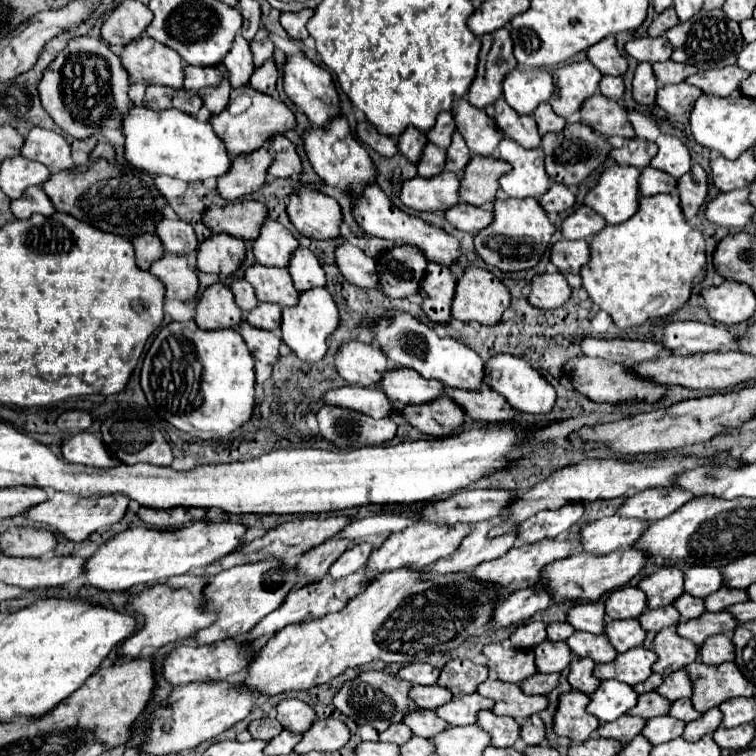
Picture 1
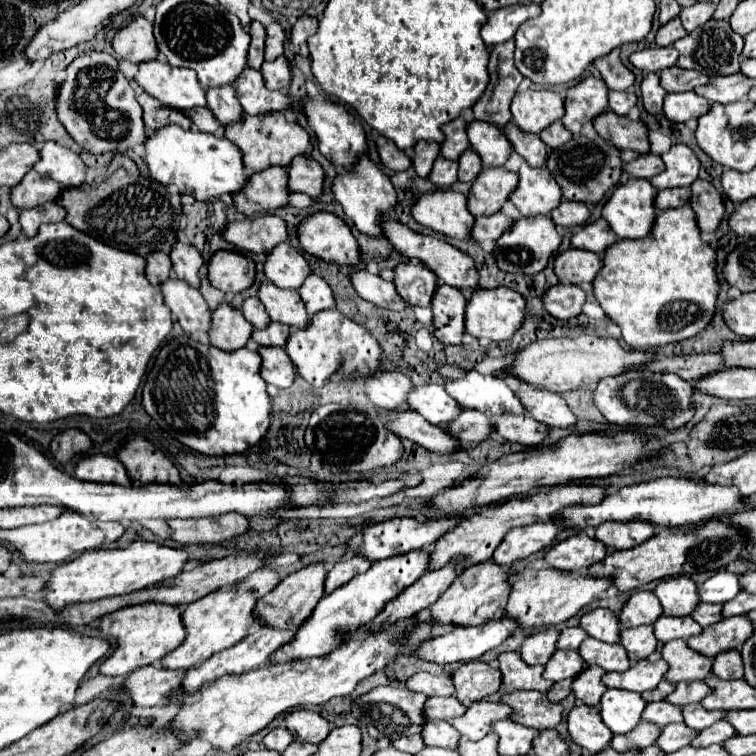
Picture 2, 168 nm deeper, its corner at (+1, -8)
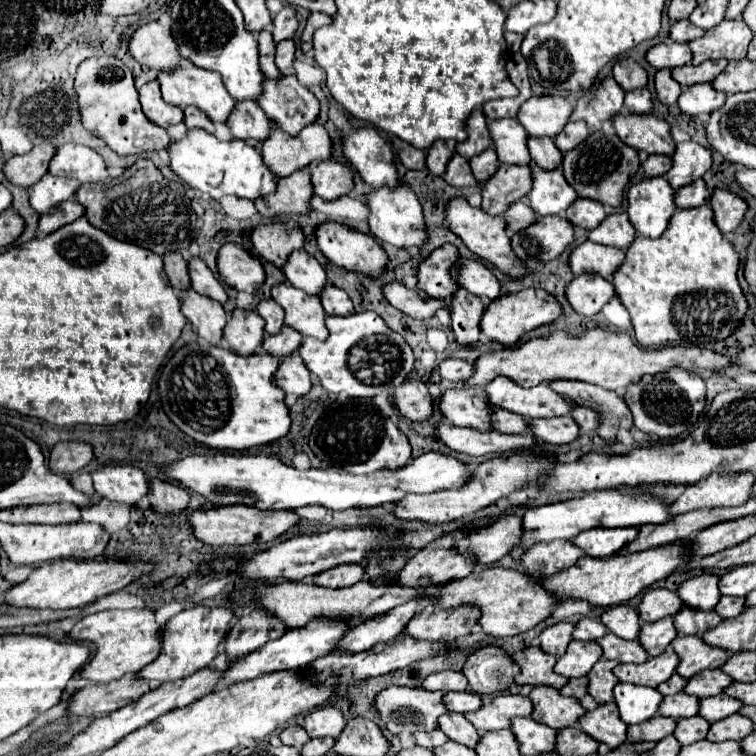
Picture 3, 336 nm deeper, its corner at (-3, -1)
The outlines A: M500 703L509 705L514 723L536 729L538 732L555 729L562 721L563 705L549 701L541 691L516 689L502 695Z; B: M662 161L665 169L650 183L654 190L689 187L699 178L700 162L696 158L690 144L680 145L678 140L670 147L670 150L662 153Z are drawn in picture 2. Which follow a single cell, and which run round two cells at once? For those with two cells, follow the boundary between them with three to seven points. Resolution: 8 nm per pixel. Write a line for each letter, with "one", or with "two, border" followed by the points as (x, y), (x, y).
A: one
B: one

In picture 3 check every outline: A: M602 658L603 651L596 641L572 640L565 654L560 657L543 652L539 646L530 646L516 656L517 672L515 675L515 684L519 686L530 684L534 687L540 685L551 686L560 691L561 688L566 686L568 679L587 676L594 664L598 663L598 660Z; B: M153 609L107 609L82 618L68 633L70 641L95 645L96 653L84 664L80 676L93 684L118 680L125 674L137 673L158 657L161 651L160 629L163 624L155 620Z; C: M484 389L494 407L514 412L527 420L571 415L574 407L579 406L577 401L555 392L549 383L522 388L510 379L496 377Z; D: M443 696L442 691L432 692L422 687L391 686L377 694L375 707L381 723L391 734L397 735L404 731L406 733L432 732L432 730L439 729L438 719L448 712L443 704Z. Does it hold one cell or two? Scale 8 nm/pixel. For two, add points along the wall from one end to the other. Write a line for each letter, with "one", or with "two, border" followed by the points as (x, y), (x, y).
A: two, border (557, 657), (553, 669), (568, 678)
B: one
C: one
D: one

